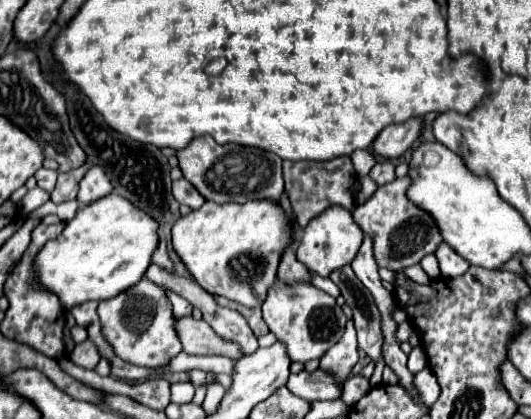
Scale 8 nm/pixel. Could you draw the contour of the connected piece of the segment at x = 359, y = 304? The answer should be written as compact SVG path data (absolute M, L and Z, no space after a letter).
M342 267L340 271L332 271L330 279L340 287L342 297L346 299L346 305L352 307L354 313L354 327L358 333L358 349L362 349L366 355L370 355L376 361L376 369L370 377L370 387L382 385L382 369L384 361L382 357L382 341L384 335L380 333L380 311L372 299L372 293L356 279L356 273L352 267Z

